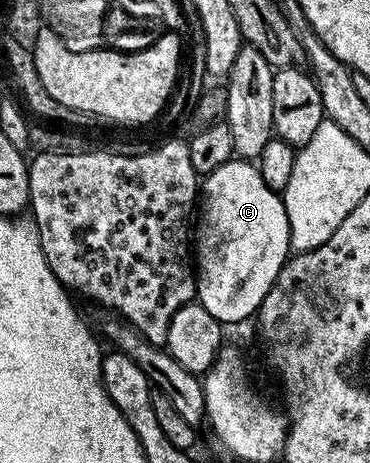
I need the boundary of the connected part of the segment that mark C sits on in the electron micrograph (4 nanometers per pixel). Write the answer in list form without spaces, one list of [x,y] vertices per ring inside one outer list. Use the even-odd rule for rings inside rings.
[[[234,157],[204,176],[203,207],[204,203],[205,212],[199,215],[201,228],[195,231],[196,302],[222,325],[252,320],[291,255],[285,200],[269,188],[252,162]]]

